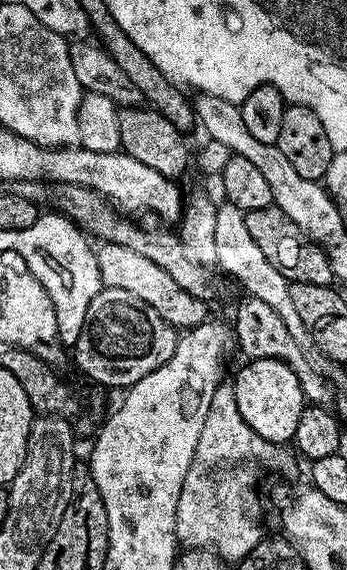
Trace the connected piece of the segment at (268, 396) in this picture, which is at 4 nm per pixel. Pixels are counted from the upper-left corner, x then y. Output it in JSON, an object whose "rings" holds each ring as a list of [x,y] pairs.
{"rings":[[[254,358],[243,363],[245,366],[236,374],[234,389],[236,391],[236,403],[238,412],[242,412],[242,420],[262,436],[262,440],[286,444],[292,442],[294,432],[298,432],[298,416],[302,416],[306,405],[306,399],[302,388],[298,384],[298,376],[282,360],[277,358]]]}

